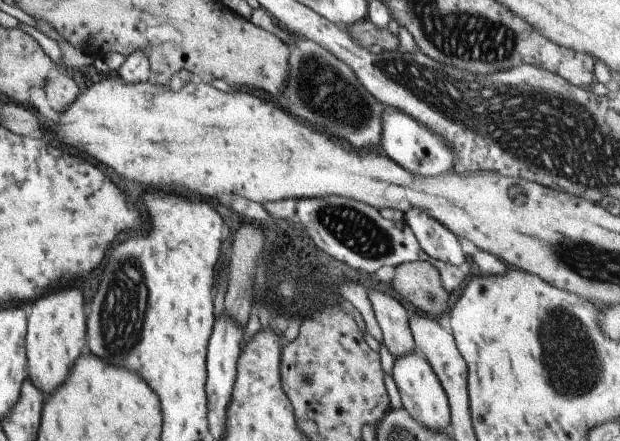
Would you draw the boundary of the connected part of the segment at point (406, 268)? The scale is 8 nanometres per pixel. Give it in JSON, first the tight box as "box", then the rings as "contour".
{"box":[391,261,451,318],"contour":[[[430,261],[400,263],[391,282],[396,292],[432,318],[450,315],[451,292],[443,287],[440,271]]]}

